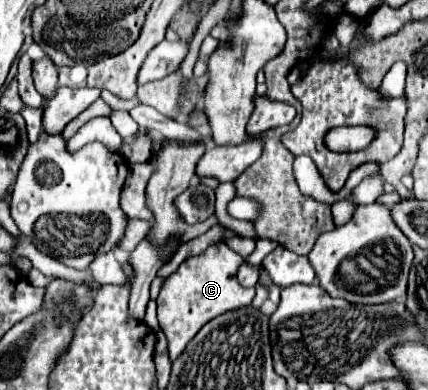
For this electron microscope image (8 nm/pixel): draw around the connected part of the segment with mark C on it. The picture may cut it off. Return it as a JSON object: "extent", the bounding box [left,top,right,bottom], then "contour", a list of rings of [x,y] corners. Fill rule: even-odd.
{"extent":[158,241,256,359],"contour":[[[222,241],[208,247],[202,255],[182,261],[180,267],[164,281],[158,295],[158,322],[168,340],[170,359],[176,359],[184,351],[204,323],[216,315],[252,303],[256,289],[244,289],[236,279],[240,261],[244,259]]]}

